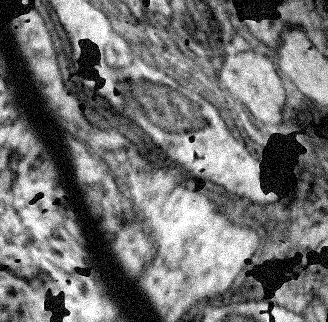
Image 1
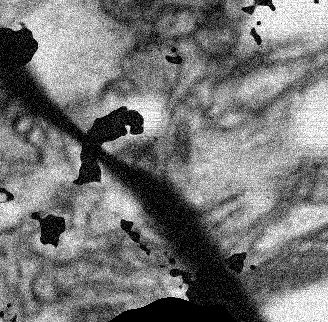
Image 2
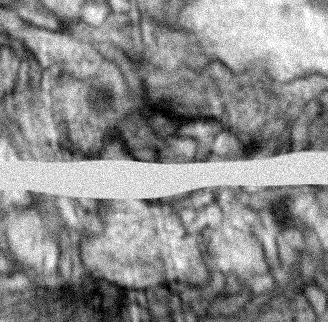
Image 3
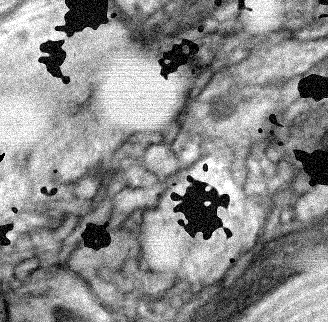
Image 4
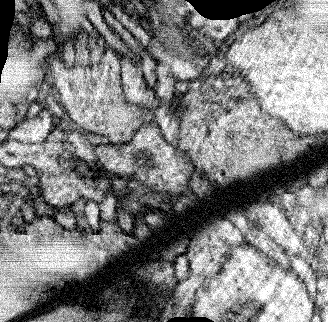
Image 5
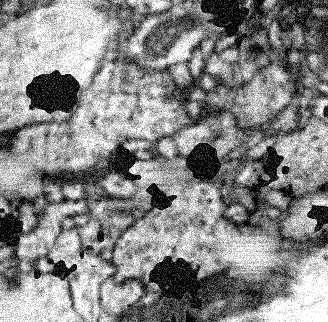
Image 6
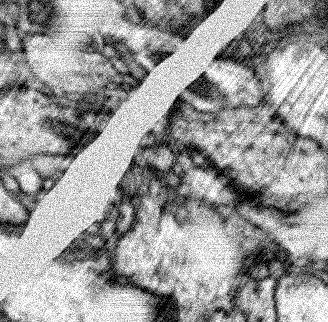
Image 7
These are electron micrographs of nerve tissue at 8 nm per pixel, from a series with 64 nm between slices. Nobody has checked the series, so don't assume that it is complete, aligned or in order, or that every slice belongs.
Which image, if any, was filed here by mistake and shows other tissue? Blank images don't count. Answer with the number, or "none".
1

